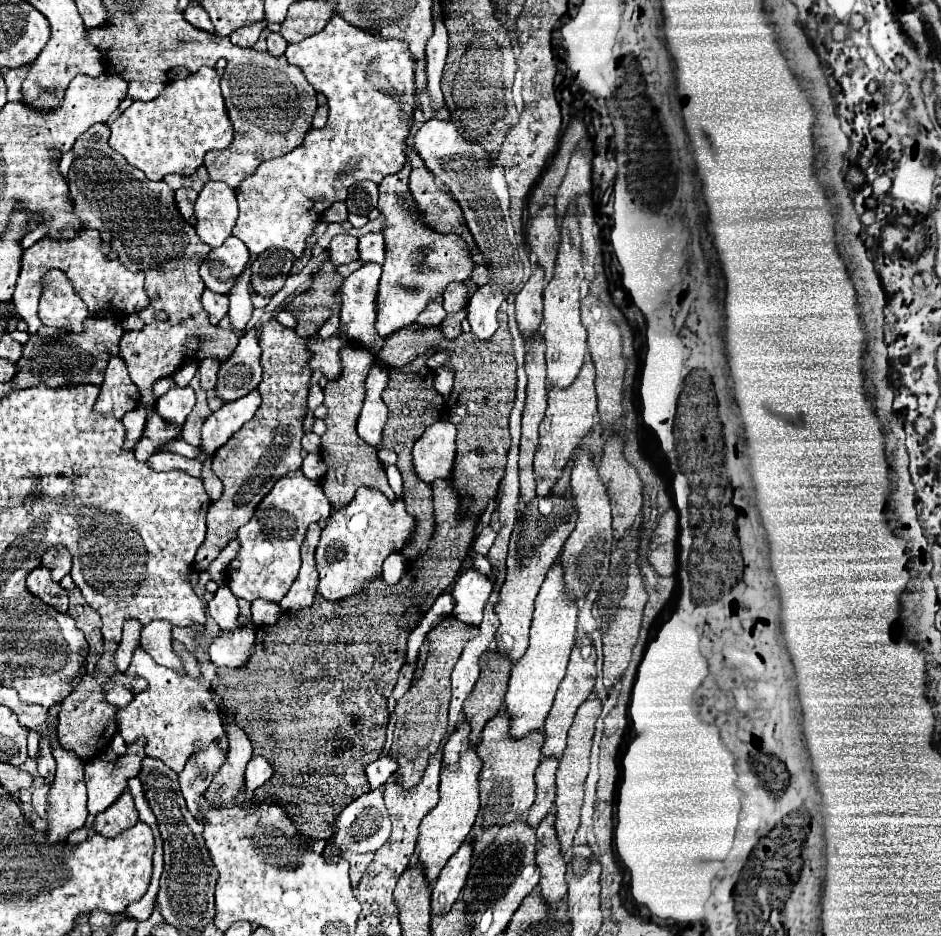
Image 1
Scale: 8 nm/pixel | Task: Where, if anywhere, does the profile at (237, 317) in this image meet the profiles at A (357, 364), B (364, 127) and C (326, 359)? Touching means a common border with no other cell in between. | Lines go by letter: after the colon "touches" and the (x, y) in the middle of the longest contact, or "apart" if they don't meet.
A: apart
B: touches (236, 278)
C: apart

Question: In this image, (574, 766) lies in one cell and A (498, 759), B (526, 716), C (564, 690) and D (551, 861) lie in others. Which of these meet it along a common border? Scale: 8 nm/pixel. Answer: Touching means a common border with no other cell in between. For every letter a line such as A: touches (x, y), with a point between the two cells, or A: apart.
A: apart
B: apart
C: touches (571, 723)
D: touches (555, 832)

